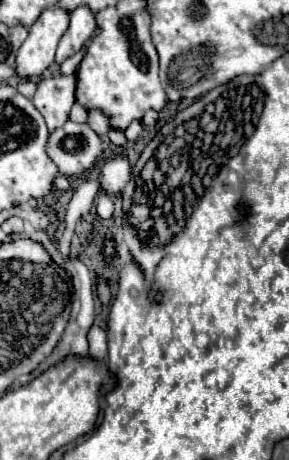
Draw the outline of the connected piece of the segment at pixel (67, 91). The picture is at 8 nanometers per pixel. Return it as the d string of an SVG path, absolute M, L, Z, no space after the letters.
M55 75L39 81L33 103L45 117L45 123L51 131L61 127L69 119L69 111L75 101L75 85L75 75Z

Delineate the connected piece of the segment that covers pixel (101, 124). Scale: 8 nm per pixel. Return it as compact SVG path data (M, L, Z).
M91 109L89 111L89 125L93 125L93 129L97 129L97 133L101 133L101 137L107 137L107 133L111 131L111 117L105 115L101 109Z

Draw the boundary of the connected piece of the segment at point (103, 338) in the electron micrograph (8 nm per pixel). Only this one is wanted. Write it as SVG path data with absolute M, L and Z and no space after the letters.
M93 325L89 335L87 335L87 339L89 339L91 357L95 361L105 361L107 359L107 335L105 335L105 331L101 327Z

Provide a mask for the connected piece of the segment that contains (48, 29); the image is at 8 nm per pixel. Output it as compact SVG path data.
M55 5L45 9L31 25L29 37L17 53L19 77L37 77L55 61L57 45L69 27L69 15L69 11Z

